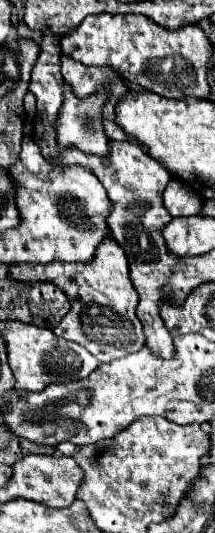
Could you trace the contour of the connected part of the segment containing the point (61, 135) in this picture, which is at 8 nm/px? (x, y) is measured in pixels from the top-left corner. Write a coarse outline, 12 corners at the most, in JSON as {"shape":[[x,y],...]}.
{"shape":[[63,83],[55,133],[63,149],[109,155],[107,87],[77,97]]}

